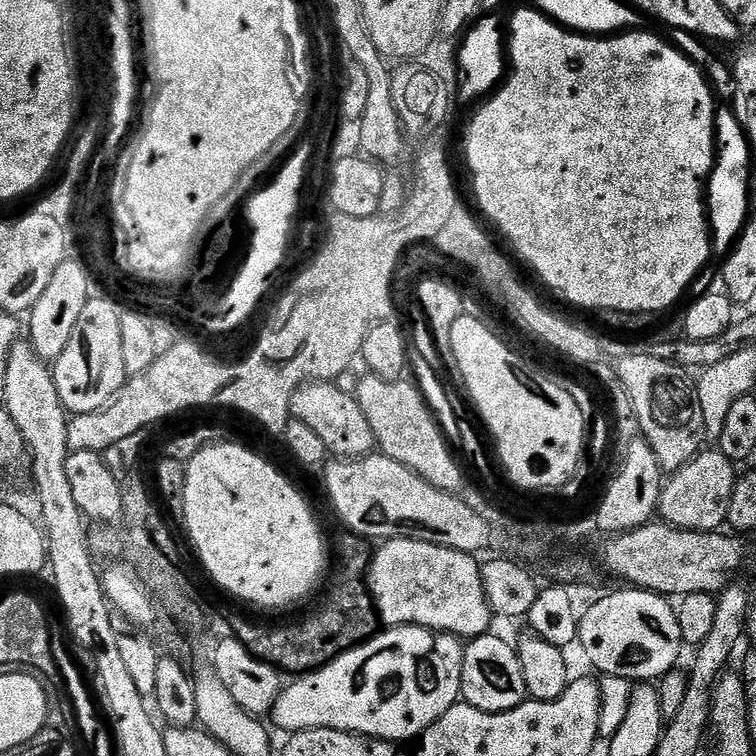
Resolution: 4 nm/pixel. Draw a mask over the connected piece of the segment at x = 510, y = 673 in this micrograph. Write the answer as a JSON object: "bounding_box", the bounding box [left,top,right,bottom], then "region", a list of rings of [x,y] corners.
{"bounding_box":[462,634,529,712],"region":[[[485,634],[467,641],[462,662],[463,703],[483,712],[505,712],[522,706],[529,699],[526,674],[522,674],[520,653],[500,636]]]}

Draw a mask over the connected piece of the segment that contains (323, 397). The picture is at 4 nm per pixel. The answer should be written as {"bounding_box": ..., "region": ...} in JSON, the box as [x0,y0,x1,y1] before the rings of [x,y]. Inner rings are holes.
{"bounding_box":[292,380,377,457],"region":[[[314,380],[302,385],[292,395],[292,414],[322,438],[333,457],[365,457],[377,447],[374,430],[370,430],[370,422],[366,422],[366,414],[362,414],[362,406],[355,395],[343,393],[334,382]]]}

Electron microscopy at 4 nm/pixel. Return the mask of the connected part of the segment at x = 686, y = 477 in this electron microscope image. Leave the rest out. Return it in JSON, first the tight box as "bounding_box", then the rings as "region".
{"bounding_box":[658,450,738,532],"region":[[[718,450],[701,451],[686,466],[667,477],[660,489],[658,516],[663,523],[686,531],[715,532],[723,529],[732,509],[732,499],[736,493],[738,475],[737,465]]]}

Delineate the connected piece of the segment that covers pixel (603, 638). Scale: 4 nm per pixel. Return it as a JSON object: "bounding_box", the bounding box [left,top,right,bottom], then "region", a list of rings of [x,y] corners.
{"bounding_box":[579,586,686,682],"region":[[[628,586],[625,592],[612,592],[597,604],[587,605],[580,617],[579,647],[584,647],[588,660],[604,676],[617,676],[629,682],[656,682],[673,671],[680,663],[680,655],[686,645],[682,638],[682,626],[678,626],[676,608],[667,595],[644,591],[643,588]]]}

